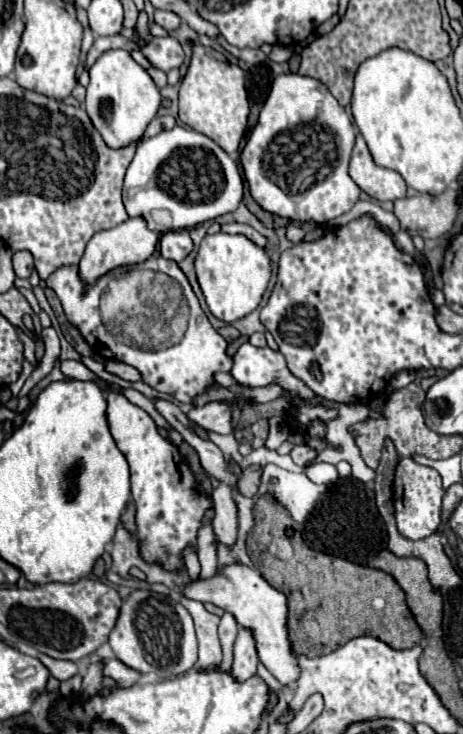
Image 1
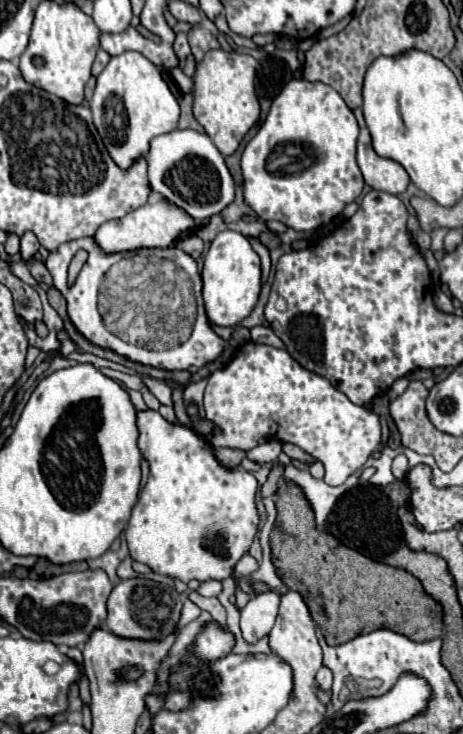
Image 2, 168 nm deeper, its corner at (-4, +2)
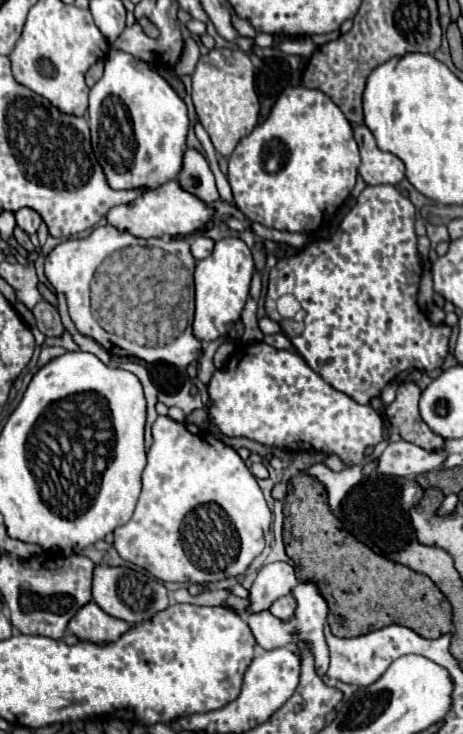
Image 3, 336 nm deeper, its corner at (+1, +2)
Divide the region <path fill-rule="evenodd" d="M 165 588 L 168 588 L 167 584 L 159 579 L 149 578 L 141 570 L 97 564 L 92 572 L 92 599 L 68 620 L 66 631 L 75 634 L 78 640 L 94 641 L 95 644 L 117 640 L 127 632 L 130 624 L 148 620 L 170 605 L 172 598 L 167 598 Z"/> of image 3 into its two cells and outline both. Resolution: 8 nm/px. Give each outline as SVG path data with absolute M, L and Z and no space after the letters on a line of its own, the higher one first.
M97 564L92 572L91 595L99 607L115 618L125 620L129 625L148 620L156 612L170 605L172 598L167 598L167 584L159 579L149 578L141 570L131 570L125 566Z
M91 599L77 610L71 620L68 620L66 631L75 634L78 640L104 644L119 639L119 636L127 632L129 627L130 625L125 620L106 614Z

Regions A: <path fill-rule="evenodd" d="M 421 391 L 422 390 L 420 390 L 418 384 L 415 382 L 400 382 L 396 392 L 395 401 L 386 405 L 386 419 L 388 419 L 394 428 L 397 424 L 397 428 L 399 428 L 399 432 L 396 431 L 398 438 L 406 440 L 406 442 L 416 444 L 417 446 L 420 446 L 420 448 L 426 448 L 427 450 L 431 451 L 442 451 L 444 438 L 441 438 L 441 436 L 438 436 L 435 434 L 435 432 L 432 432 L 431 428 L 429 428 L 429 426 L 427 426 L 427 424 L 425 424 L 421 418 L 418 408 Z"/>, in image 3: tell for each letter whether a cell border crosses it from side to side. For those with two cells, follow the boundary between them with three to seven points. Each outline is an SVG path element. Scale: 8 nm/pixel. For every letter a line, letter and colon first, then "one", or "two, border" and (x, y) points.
A: one

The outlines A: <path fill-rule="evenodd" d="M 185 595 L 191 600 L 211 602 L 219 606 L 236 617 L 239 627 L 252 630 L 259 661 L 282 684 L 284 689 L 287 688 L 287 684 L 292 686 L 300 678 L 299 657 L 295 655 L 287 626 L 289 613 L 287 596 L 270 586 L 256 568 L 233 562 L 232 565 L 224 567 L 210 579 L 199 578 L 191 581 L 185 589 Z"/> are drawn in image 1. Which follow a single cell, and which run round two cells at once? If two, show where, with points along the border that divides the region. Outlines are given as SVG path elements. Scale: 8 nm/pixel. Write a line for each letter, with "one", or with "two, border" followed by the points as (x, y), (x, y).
A: one

